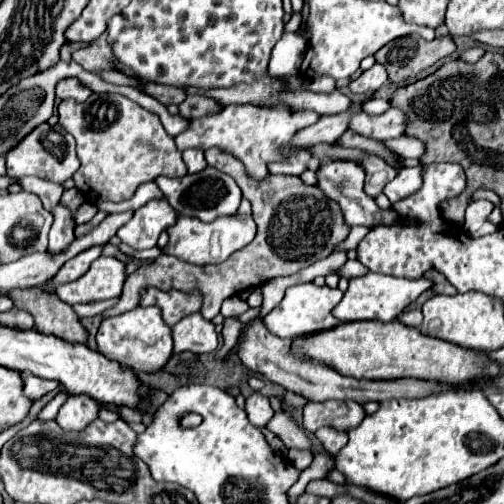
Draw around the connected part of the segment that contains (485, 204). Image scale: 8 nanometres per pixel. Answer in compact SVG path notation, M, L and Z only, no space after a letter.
M473 201L467 207L467 219L463 223L463 229L467 231L467 235L471 237L483 237L487 233L495 233L497 225L493 225L489 221L489 215L493 211L493 203L491 201Z

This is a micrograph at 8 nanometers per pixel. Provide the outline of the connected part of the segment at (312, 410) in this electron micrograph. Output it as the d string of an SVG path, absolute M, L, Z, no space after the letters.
M337 400L309 402L303 407L303 427L311 433L319 427L333 427L347 433L351 427L357 427L365 417L363 405L349 400L349 403Z

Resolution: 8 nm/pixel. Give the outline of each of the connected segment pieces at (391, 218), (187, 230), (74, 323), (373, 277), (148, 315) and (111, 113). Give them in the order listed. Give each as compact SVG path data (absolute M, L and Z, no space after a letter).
M333 161L333 163L325 163L323 167L319 167L317 173L317 187L333 201L339 203L345 223L349 227L353 225L365 225L365 227L375 227L375 225L383 225L383 223L395 223L399 220L399 216L392 209L381 210L377 207L375 199L371 199L365 191L363 191L363 183L365 183L365 175L363 175L363 167L359 167L359 163L355 161Z
M179 215L177 223L167 229L169 233L169 243L163 249L167 255L175 255L187 263L195 265L205 265L205 263L221 263L225 261L231 253L237 249L245 247L247 243L253 241L255 237L255 223L251 217L239 217L239 215L229 215L229 217L219 217L211 223L203 223L195 217L183 217Z
M39 287L15 289L7 295L15 301L15 307L29 311L35 317L39 333L55 335L69 343L87 343L89 333L81 325L81 319L75 315L71 305L63 303L55 295L49 295Z
M367 273L363 277L349 279L349 289L345 291L339 305L333 309L333 315L339 321L367 321L367 319L393 321L409 303L413 303L429 287L431 287L431 281L425 277L401 279L401 277L389 277L383 273Z
M135 307L125 311L117 317L107 317L101 321L97 331L97 347L107 359L119 361L121 365L133 369L135 373L141 371L159 371L173 353L173 339L171 329L163 323L159 307Z
M93 93L85 103L75 103L73 99L69 99L69 101L61 101L57 109L59 109L59 125L67 129L77 141L77 157L81 161L81 167L73 175L73 181L89 203L97 203L97 201L119 203L131 199L141 183L153 181L157 175L183 177L187 173L181 153L177 151L173 137L165 133L161 119L123 95Z

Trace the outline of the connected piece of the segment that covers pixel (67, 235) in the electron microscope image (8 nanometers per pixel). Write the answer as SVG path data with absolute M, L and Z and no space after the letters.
M57 205L53 209L53 227L49 231L49 249L51 255L59 255L59 251L67 251L67 247L73 243L75 235L73 235L73 227L75 223L71 221L71 213L69 209Z

